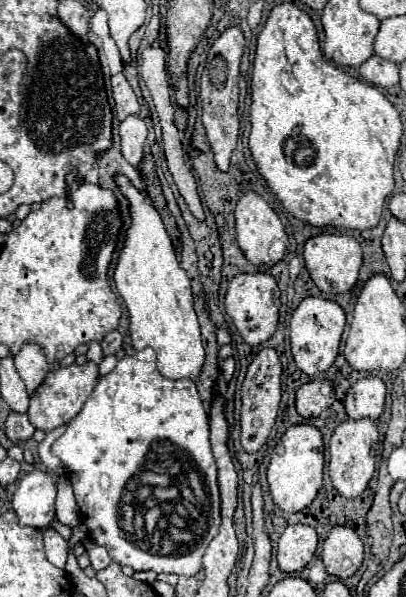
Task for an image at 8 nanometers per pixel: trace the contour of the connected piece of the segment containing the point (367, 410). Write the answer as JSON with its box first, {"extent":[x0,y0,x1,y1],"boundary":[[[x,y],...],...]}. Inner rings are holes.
{"extent":[344,376,386,420],"boundary":[[[368,376],[358,380],[344,398],[344,408],[352,420],[360,418],[378,418],[384,410],[386,400],[386,384],[376,378]]]}

